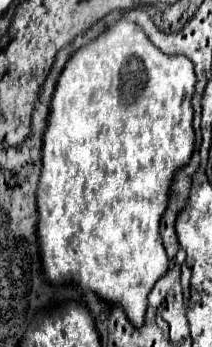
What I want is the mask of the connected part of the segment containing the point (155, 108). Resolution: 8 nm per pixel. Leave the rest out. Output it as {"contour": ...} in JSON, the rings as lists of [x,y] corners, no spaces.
{"contour":[[[120,20],[106,32],[102,32],[96,40],[82,46],[74,56],[68,60],[64,72],[60,74],[60,80],[56,84],[56,92],[52,96],[52,112],[48,116],[48,128],[44,134],[44,146],[42,146],[42,174],[40,174],[40,186],[38,186],[38,236],[40,236],[40,254],[44,260],[44,272],[54,284],[62,282],[76,282],[82,288],[88,288],[96,292],[102,300],[116,302],[124,308],[128,320],[140,328],[146,320],[146,308],[148,308],[148,296],[154,288],[154,284],[166,274],[168,270],[168,256],[164,252],[158,224],[166,208],[166,194],[170,186],[172,174],[186,166],[192,150],[194,150],[194,130],[192,130],[192,96],[194,96],[196,76],[192,62],[184,56],[164,56],[144,34],[144,30],[130,20]]]}

